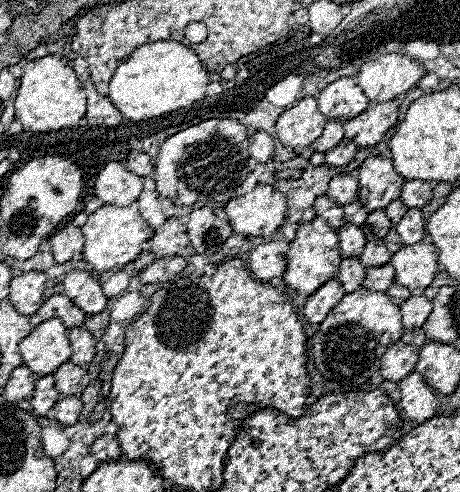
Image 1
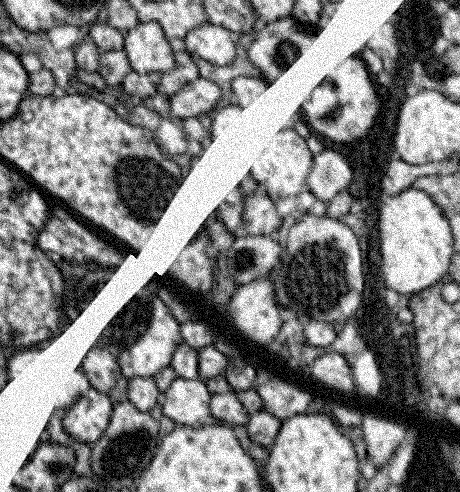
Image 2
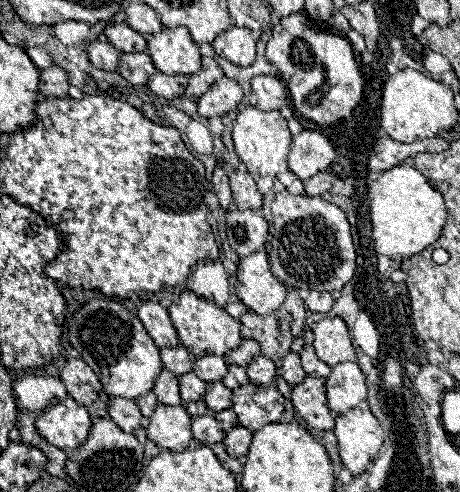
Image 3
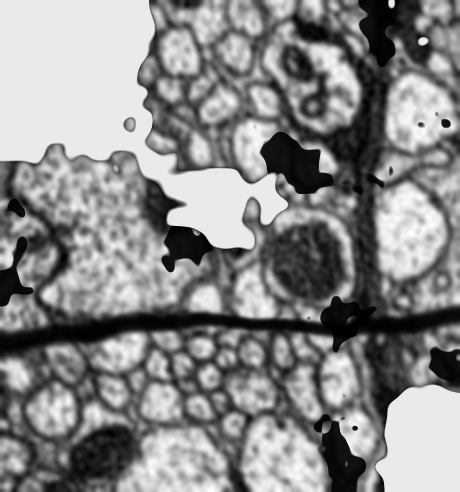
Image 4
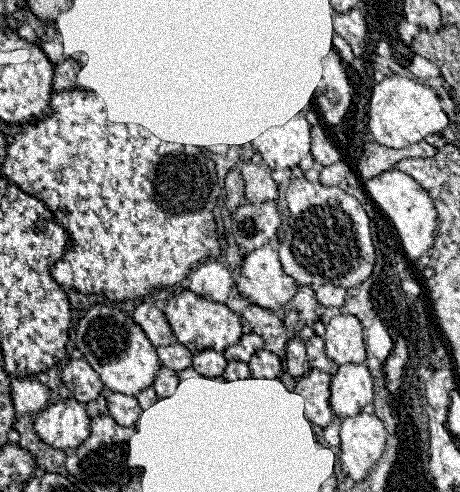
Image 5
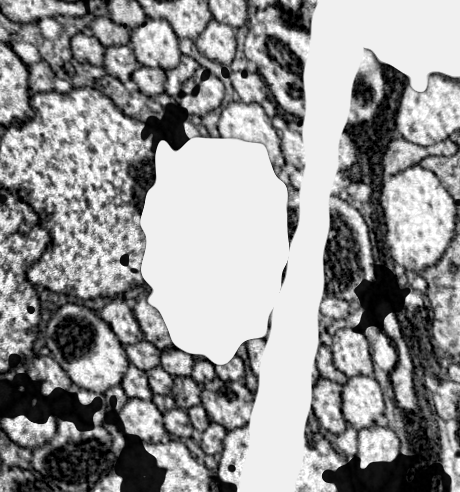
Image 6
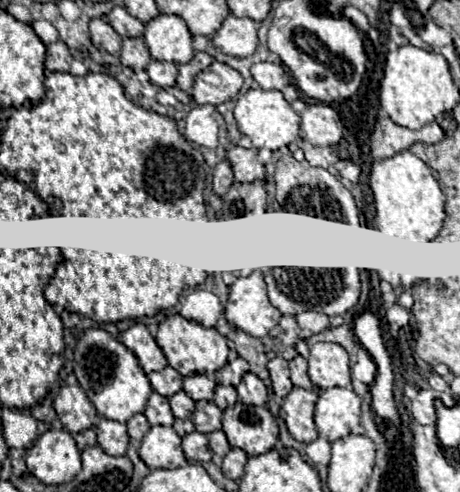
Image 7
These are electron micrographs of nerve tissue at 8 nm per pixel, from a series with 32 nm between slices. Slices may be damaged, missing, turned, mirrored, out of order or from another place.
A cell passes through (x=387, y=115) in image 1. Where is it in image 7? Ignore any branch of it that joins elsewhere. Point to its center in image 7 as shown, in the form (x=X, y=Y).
(x=298, y=408)

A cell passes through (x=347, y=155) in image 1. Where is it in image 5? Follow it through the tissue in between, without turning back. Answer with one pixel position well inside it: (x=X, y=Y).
(x=297, y=364)

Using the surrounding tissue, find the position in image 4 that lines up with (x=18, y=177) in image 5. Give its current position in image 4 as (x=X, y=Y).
(x=25, y=194)

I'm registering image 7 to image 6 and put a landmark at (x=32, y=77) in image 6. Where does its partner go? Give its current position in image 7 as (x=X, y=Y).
(x=50, y=56)

